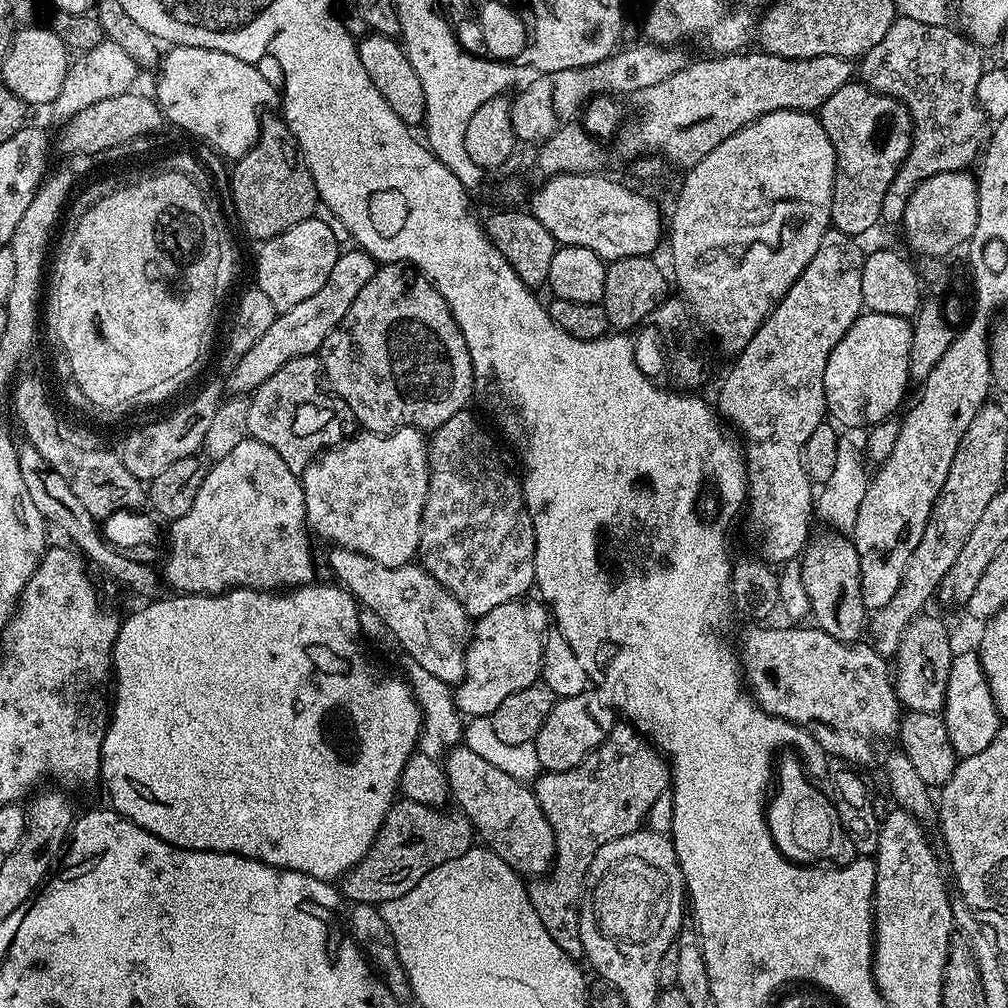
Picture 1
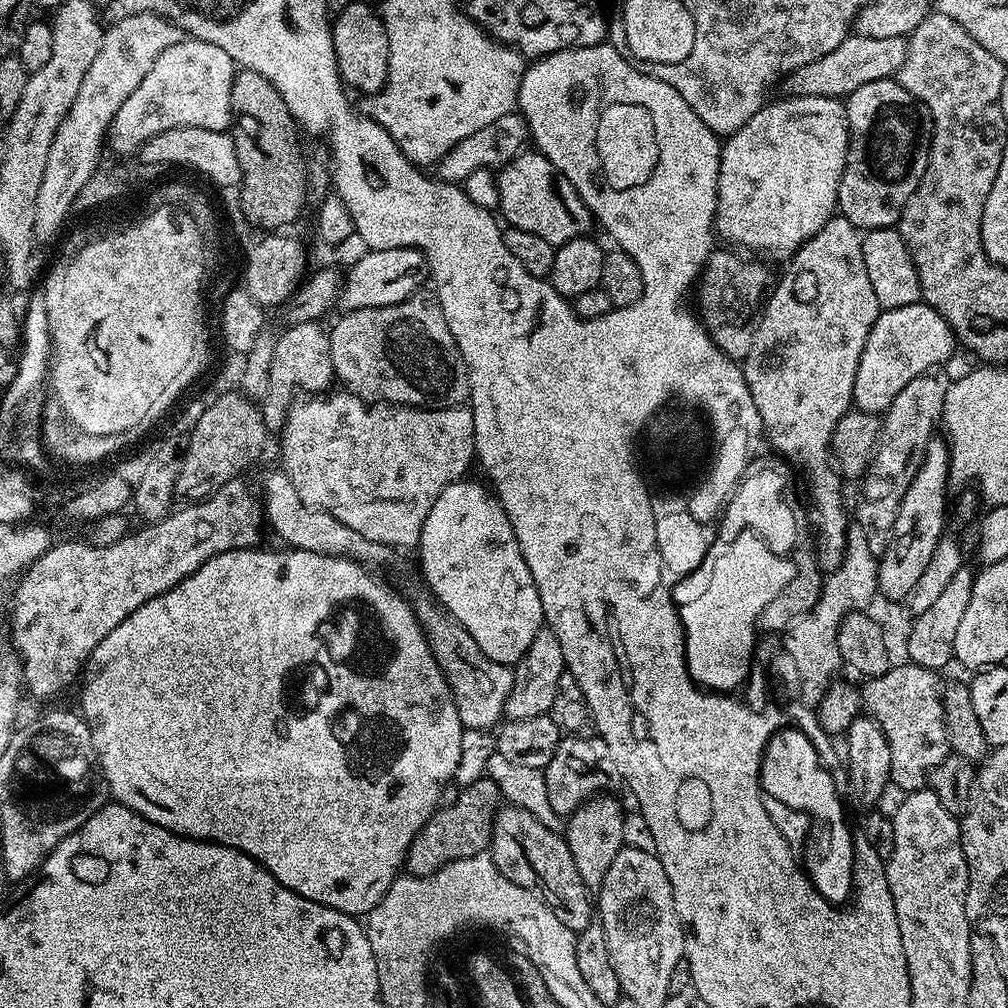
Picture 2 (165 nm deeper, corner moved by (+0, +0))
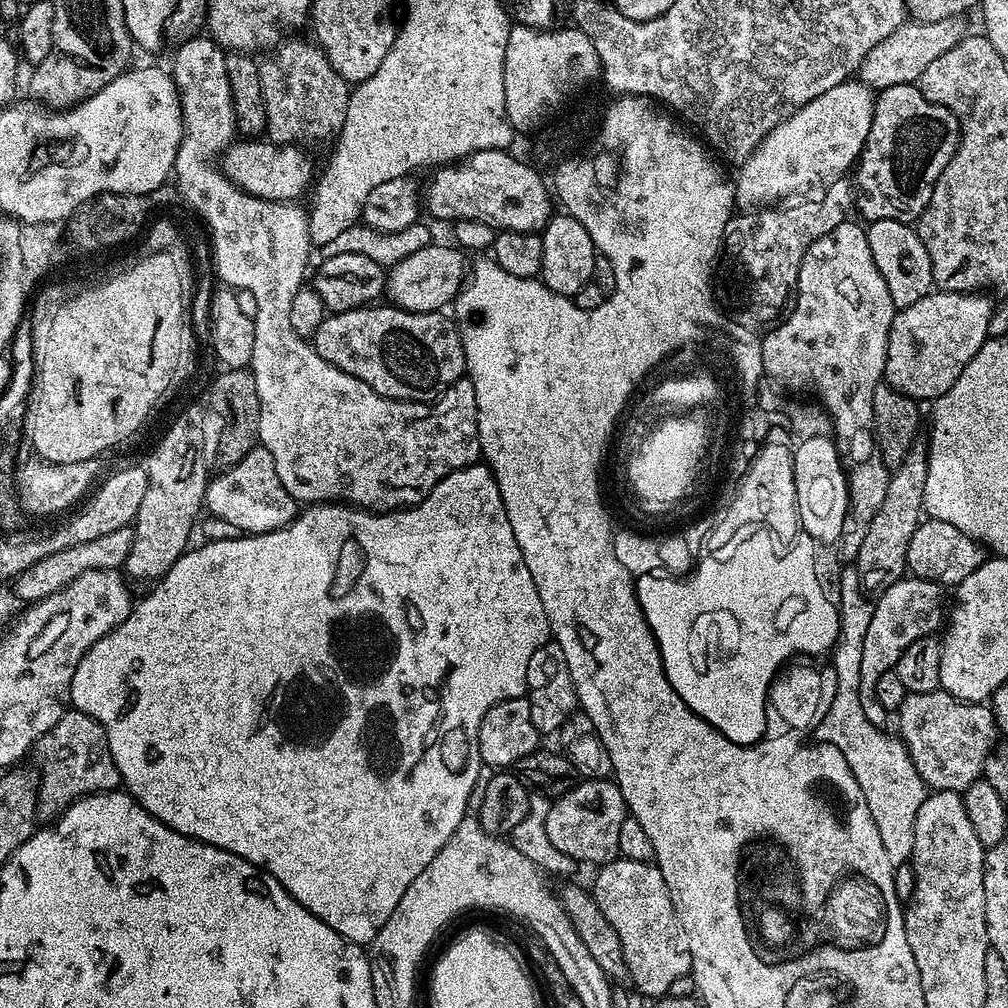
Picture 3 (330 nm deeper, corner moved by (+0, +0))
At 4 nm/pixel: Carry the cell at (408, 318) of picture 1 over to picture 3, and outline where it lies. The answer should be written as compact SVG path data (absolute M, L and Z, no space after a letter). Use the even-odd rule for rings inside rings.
M380 306L351 308L325 315L322 326L318 326L316 335L310 340L316 353L338 370L366 382L366 386L391 400L431 401L465 375L460 331L449 317L448 320L444 317L443 311L408 312L405 308L395 306L376 307Z

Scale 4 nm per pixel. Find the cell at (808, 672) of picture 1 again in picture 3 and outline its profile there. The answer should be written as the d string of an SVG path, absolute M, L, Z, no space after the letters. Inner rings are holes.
M943 690L909 692L902 702L898 719L898 735L929 789L963 793L983 777L988 753L998 743L996 715L987 703L969 704Z

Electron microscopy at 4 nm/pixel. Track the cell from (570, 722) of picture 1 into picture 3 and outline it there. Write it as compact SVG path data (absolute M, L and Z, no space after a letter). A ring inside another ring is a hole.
M584 778L579 782L581 784L573 783L569 792L551 801L546 817L546 835L558 850L562 850L562 854L581 865L603 866L620 856L618 826L626 815L624 799L620 787L611 779Z

